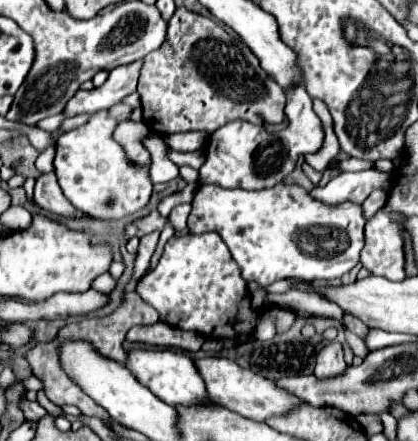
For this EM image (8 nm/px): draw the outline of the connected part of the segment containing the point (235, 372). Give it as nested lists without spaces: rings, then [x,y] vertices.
[[[204,357],[204,359],[194,359],[194,367],[198,369],[200,377],[206,383],[206,393],[208,399],[216,405],[222,405],[242,417],[254,419],[254,421],[264,421],[270,415],[282,415],[288,413],[290,409],[298,407],[302,401],[290,393],[284,393],[284,389],[276,389],[276,383],[240,367],[238,363],[226,359],[226,357]]]

